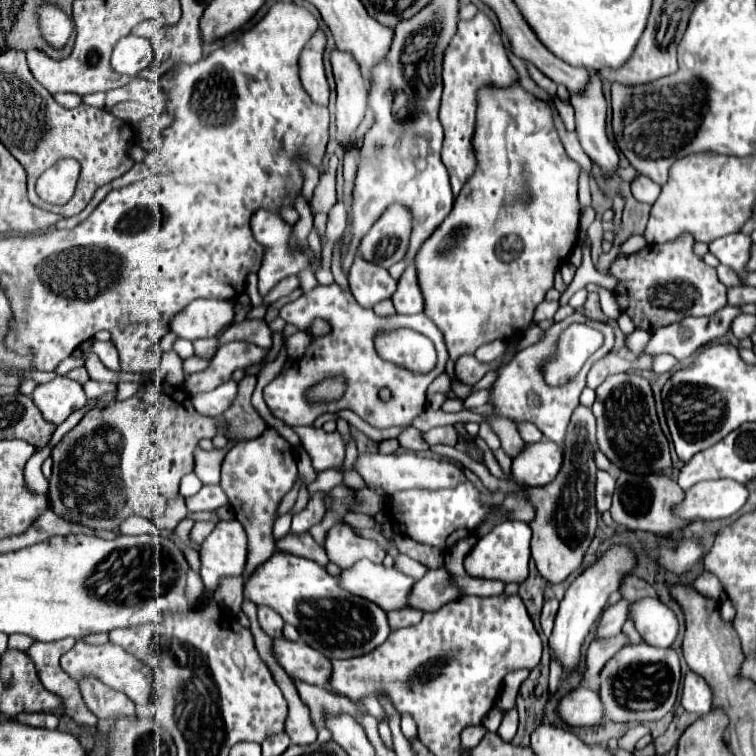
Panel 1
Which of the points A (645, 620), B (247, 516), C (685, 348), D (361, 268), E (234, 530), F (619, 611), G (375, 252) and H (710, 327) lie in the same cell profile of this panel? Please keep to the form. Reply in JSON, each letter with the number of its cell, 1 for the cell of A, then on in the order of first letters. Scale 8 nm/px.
{"A":1,"B":2,"C":3,"D":4,"E":5,"F":6,"G":7,"H":3}

